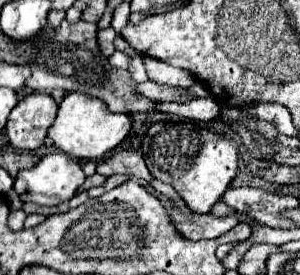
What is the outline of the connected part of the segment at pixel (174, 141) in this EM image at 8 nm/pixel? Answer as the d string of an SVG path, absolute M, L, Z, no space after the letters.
M181 119L155 123L143 137L141 151L151 173L175 187L193 213L209 213L237 173L237 147L229 139Z

